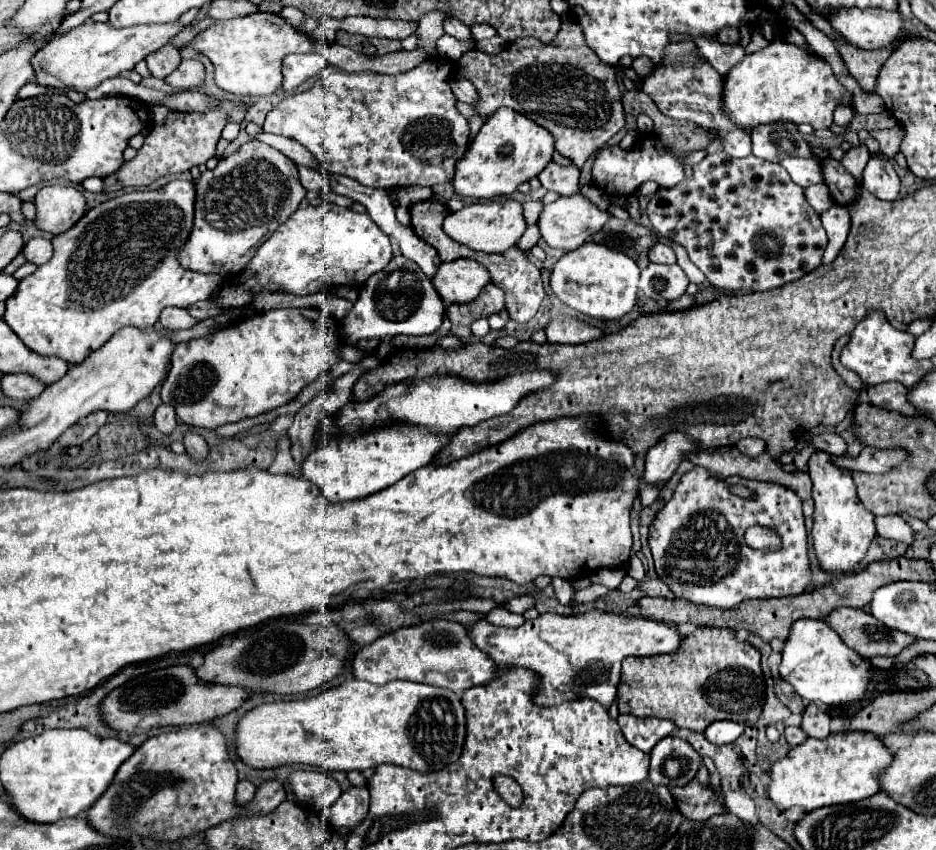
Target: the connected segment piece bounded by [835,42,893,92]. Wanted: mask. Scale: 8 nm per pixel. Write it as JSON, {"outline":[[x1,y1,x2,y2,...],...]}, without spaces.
{"outline":[[835,42,835,48,847,62,847,66,849,66,851,74,855,76,855,80,859,82,859,86,873,92,879,68,893,50,881,48,881,50,869,52,869,50,859,50,859,48,855,48,851,44,843,44,843,42]]}

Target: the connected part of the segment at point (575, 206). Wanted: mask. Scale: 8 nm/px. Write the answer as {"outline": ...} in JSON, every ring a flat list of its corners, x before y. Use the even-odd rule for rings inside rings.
{"outline":[[575,194,575,196,571,196,571,198,557,198,553,204,543,206,537,226,539,226,541,238,543,238,551,248,569,252,569,250,575,250,575,248,579,248,581,244,589,242,591,236,593,236,593,232,597,232,597,228,601,228,601,224,605,224,605,220,609,220,609,218,611,218,609,212,599,210,593,202,589,202,589,200,583,198,581,194]]}

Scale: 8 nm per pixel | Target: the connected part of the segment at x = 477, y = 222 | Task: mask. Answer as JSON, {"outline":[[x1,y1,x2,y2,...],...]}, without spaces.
{"outline":[[505,198,499,202,475,202,475,204,467,204,457,212,449,212,445,222,443,222,443,230,449,238,453,238,459,244,465,244,477,252,487,252,487,254,497,254,497,252,505,252,511,246,515,246,515,242,523,236,527,224,523,218,523,208,519,202]]}

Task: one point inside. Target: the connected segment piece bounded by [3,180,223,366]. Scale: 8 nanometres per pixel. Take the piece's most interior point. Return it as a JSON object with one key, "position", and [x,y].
{"position":[117,267]}

